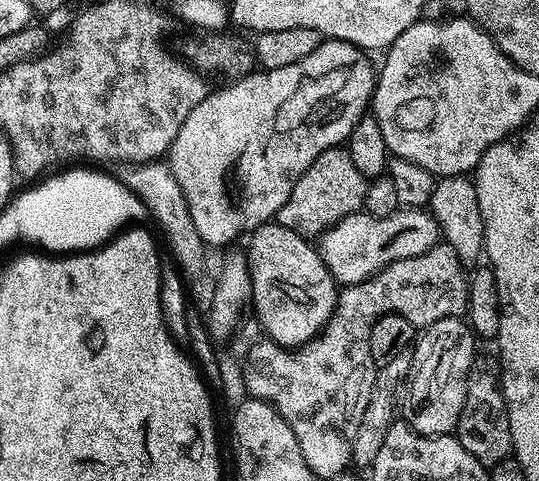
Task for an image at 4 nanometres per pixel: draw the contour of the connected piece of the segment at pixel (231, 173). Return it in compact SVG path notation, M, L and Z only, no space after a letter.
M325 39L316 48L313 55L302 58L302 62L294 62L294 66L282 66L281 68L269 68L251 72L249 76L243 76L238 81L225 83L225 88L209 91L208 97L186 117L182 122L182 130L174 138L171 148L166 153L166 163L172 169L174 178L178 178L178 184L182 186L182 194L186 194L186 202L190 206L190 218L194 218L194 226L198 226L198 234L202 234L205 245L224 244L231 245L239 236L247 237L256 231L261 224L269 223L275 217L276 211L283 206L286 198L290 198L290 190L294 190L294 182L322 154L331 148L339 148L347 141L348 136L354 130L354 126L366 115L370 108L370 101L376 87L376 76L374 75L374 64L367 60L365 53L345 40Z

